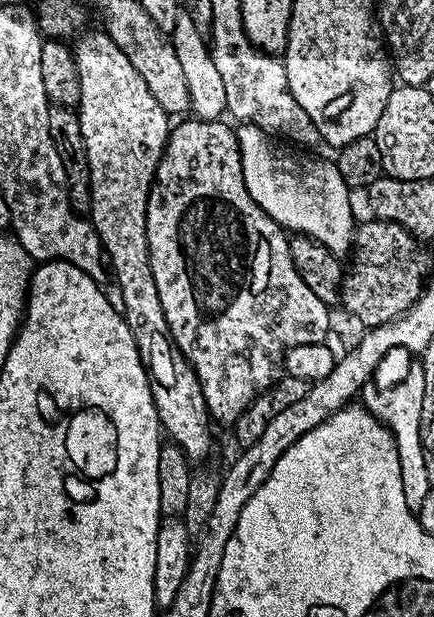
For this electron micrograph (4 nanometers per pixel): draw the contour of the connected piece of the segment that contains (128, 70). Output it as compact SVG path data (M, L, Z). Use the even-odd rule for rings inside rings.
M84 31L75 38L74 52L78 67L78 83L80 84L80 103L78 112L82 139L86 139L86 155L90 163L90 179L88 184L92 191L90 220L100 237L100 244L106 254L110 273L116 276L116 285L120 288L120 301L124 321L130 327L130 335L134 335L134 343L140 352L140 362L148 372L148 386L154 399L154 407L158 411L161 430L173 445L182 447L189 462L197 463L212 449L212 433L208 430L210 418L208 404L200 386L200 380L192 364L182 355L172 338L168 326L166 311L162 311L162 299L158 291L158 283L154 283L150 251L148 250L148 196L152 190L152 181L156 177L156 168L168 145L170 132L170 115L160 106L158 99L150 95L150 87L146 87L142 75L134 71L134 63L122 51L118 51L118 43L110 39L107 32L88 33Z

